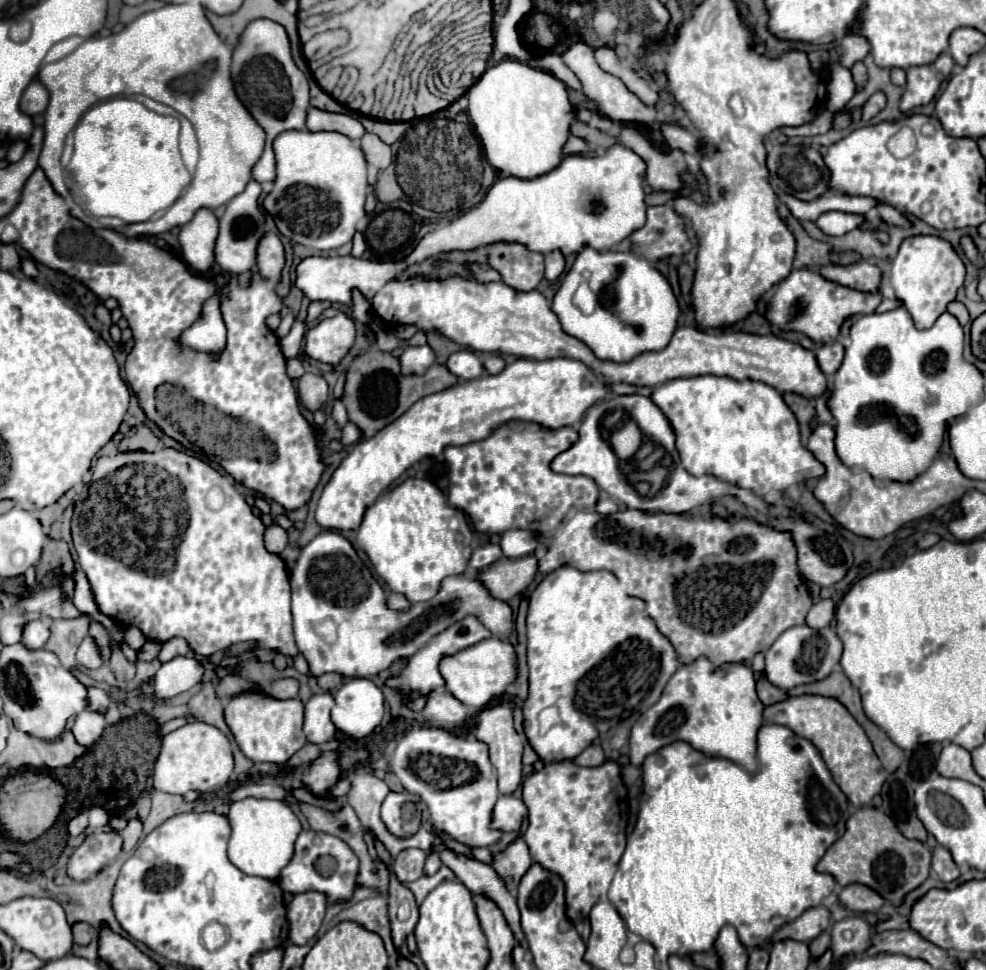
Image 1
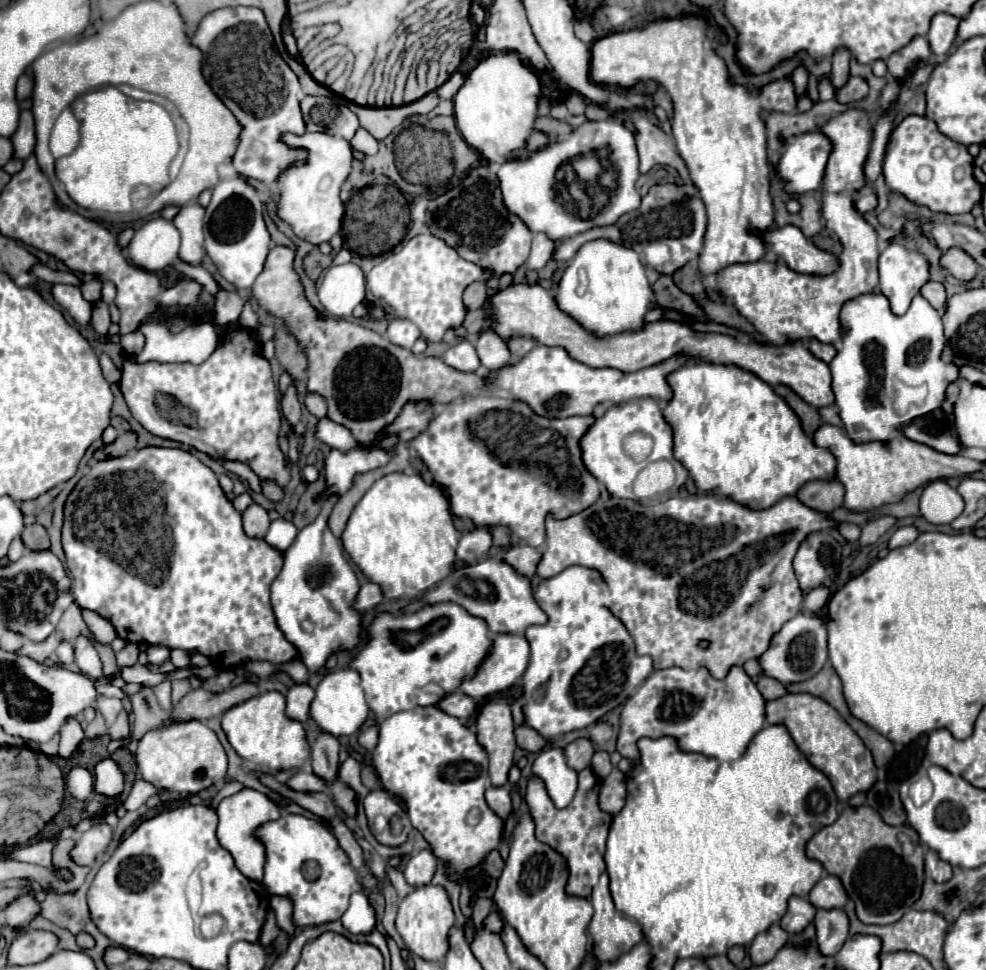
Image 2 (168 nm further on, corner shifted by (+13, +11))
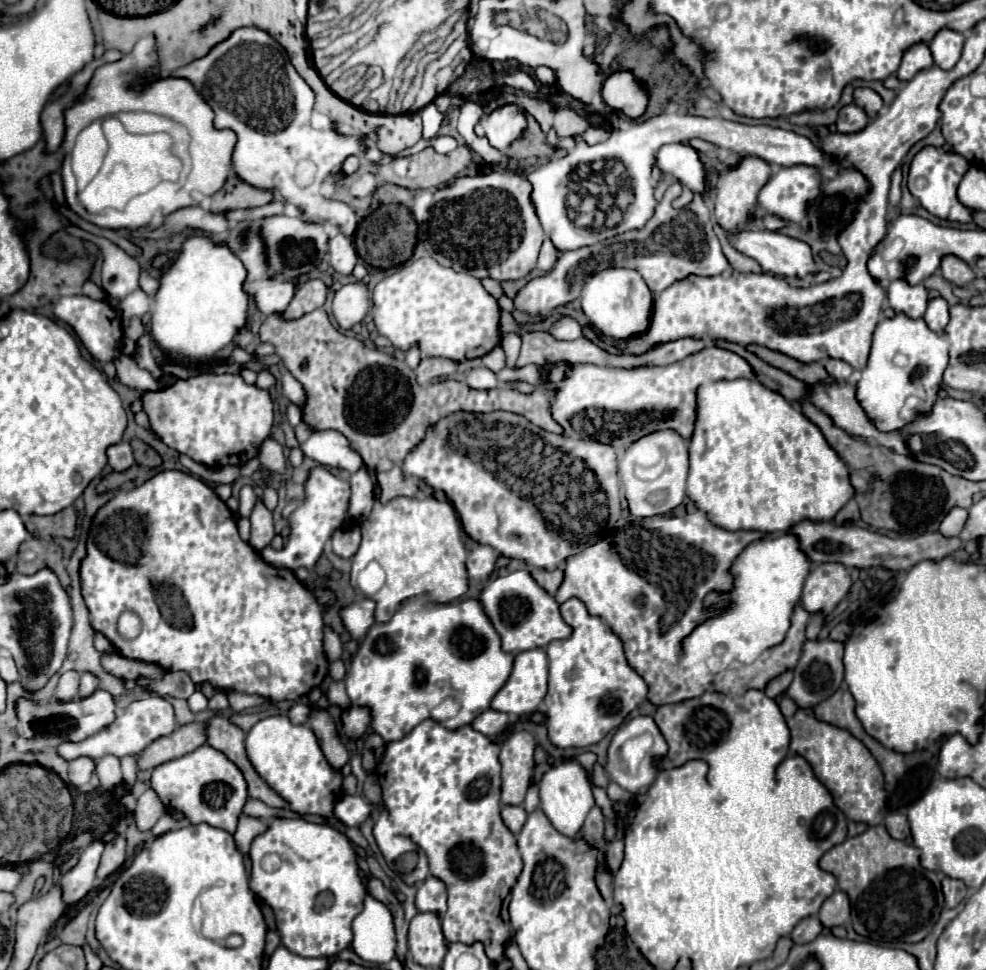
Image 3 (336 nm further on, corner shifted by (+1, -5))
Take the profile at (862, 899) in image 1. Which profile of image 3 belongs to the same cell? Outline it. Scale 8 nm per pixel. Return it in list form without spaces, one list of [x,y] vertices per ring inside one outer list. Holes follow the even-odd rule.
[[[836,890],[830,898],[826,898],[818,916],[826,928],[842,926],[844,922],[848,922],[850,920],[850,900],[846,892]]]

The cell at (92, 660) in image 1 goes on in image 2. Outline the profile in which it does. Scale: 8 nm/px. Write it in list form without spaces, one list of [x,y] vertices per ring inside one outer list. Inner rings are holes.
[[[62,642],[62,644],[58,646],[56,654],[58,654],[58,660],[60,660],[62,664],[66,664],[66,666],[74,662],[74,650],[72,650],[72,644],[70,644],[70,642]]]

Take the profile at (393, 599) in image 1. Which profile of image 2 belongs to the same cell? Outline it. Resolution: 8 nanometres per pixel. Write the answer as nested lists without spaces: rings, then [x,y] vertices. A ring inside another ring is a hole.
[[[366,582],[366,584],[360,586],[360,592],[358,592],[352,608],[358,610],[358,612],[368,612],[368,610],[376,608],[380,602],[382,602],[380,586],[374,584],[374,582]]]

